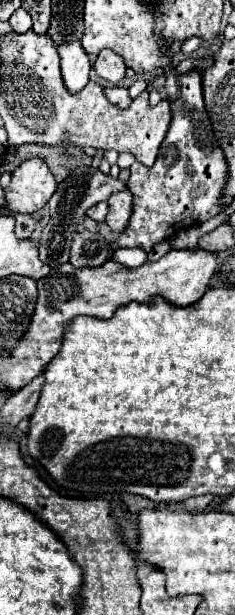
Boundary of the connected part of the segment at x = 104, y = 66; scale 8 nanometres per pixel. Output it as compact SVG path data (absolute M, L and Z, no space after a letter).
M103 49L99 55L97 55L97 61L93 65L95 73L105 79L105 81L111 81L111 83L119 83L123 77L125 77L125 63L123 63L123 57L111 53L109 49Z

